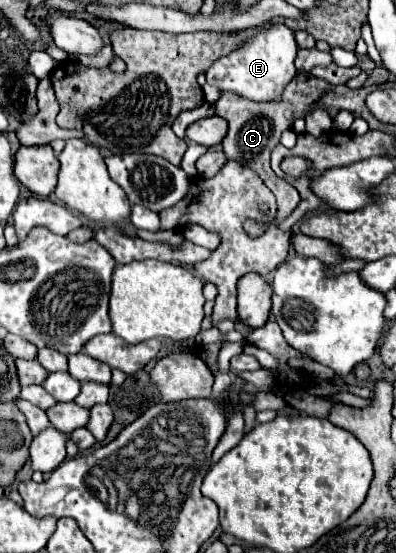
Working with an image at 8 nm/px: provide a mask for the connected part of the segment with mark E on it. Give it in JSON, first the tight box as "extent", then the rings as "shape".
{"extent":[205,26,297,102],"shape":[[[287,26],[269,28],[255,38],[251,38],[243,48],[233,50],[229,56],[219,58],[213,66],[205,72],[207,84],[217,86],[221,92],[235,92],[245,96],[253,102],[277,102],[283,96],[285,86],[295,78],[295,56],[297,56],[297,42],[293,32]]]}

